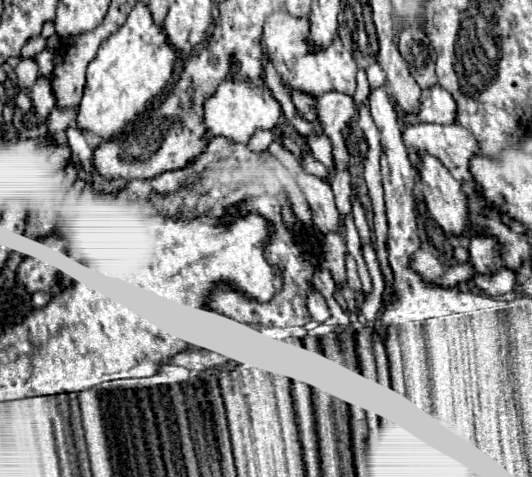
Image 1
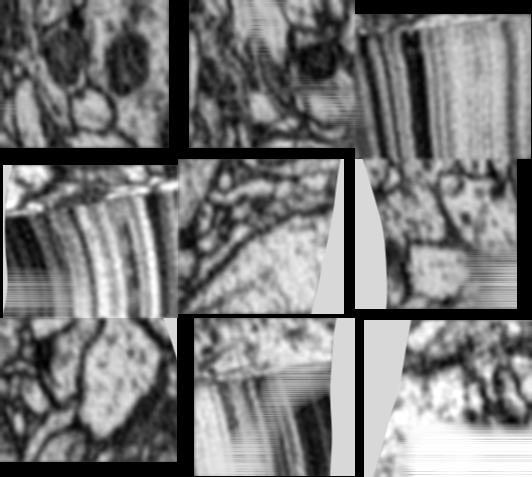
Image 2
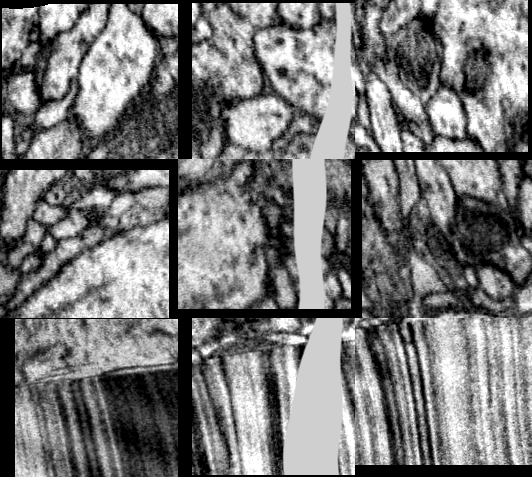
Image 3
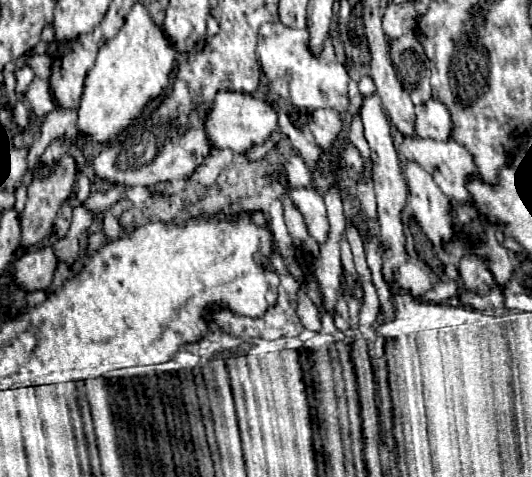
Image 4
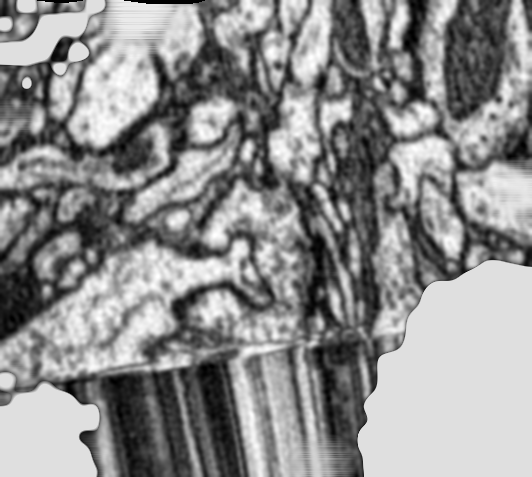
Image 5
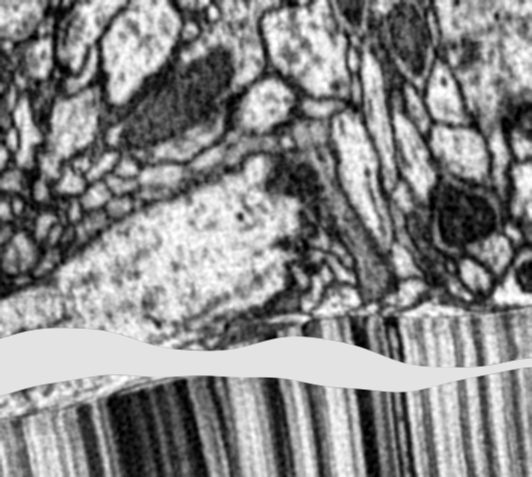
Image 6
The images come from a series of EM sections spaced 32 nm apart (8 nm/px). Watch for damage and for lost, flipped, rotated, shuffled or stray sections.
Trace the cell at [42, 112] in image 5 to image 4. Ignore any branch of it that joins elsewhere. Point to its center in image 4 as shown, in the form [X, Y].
[41, 103]

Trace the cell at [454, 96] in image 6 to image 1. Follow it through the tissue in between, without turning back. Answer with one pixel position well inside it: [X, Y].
[437, 106]

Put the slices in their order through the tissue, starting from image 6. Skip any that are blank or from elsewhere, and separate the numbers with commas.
6, 3, 2, 4, 1, 5

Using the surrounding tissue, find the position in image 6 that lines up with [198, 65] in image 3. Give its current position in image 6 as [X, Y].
[207, 49]

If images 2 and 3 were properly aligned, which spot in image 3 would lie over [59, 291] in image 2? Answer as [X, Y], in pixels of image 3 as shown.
[207, 442]

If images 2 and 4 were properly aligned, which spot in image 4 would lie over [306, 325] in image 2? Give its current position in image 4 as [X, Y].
[135, 327]

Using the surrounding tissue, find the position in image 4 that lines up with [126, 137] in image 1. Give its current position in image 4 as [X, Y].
[122, 145]

